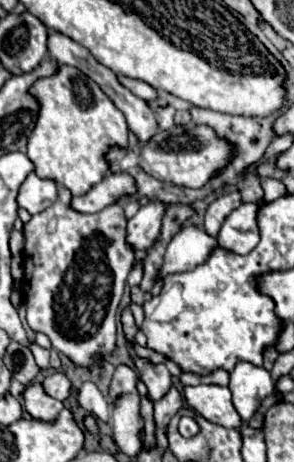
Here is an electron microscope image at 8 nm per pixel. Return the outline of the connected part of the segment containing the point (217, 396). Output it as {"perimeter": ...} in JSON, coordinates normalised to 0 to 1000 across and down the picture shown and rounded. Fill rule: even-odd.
{"perimeter":[[[626,833],[626,864],[633,872],[714,916],[810,929],[823,911],[810,890],[789,877],[789,855],[776,838],[748,833]]]}

